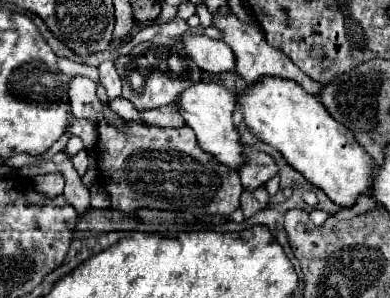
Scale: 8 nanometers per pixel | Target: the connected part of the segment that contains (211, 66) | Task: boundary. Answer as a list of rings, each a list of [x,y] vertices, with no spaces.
[[[183,35],[183,45],[189,57],[207,73],[235,71],[235,53],[223,41],[213,41],[205,35]]]

